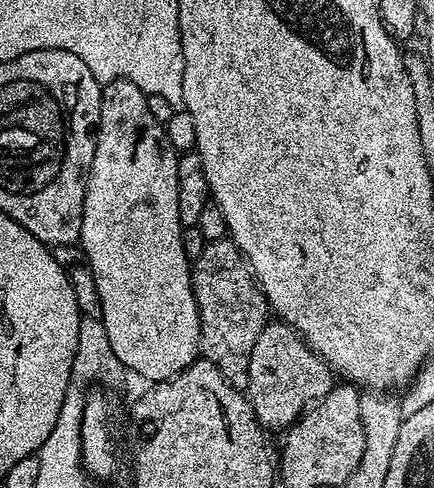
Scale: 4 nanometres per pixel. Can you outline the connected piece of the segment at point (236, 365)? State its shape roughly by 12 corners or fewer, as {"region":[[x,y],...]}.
{"region":[[230,238],[191,266],[199,350],[246,389],[263,291]]}

